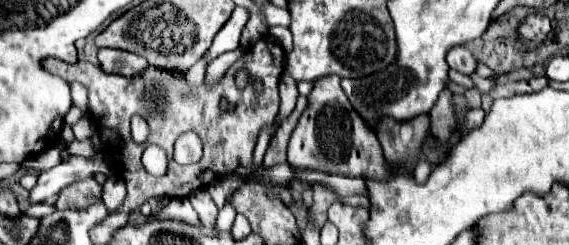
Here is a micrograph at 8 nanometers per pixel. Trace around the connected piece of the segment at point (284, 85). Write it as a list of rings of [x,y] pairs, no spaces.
[[[284,74],[279,83],[280,106],[278,114],[274,120],[280,126],[282,120],[286,119],[293,111],[298,96],[297,81],[289,75]]]

